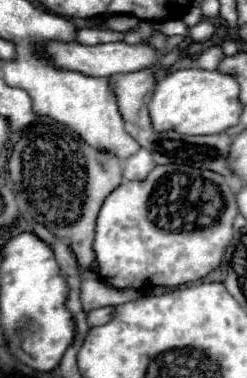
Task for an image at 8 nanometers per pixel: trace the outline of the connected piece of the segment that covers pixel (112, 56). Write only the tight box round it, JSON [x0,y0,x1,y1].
[48,42,162,76]

